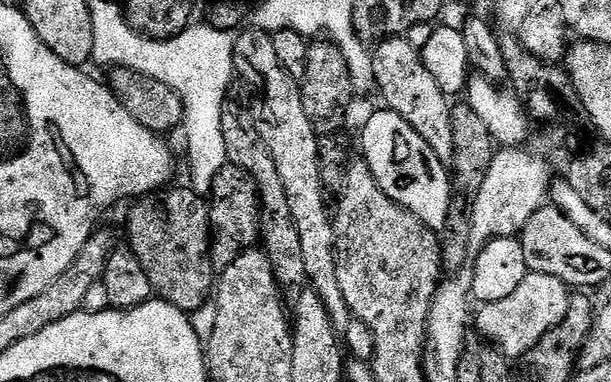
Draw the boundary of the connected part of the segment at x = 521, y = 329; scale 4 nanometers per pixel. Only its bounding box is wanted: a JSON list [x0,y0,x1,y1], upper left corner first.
[475,271,569,359]

